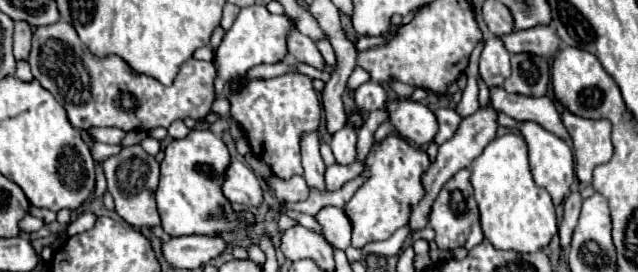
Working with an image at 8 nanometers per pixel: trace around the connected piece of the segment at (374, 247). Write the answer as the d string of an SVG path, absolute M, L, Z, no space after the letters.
M402 228L402 230L396 230L388 240L382 240L382 242L372 242L365 245L362 248L363 254L370 253L380 254L380 256L396 256L406 240L406 236L410 234L410 228Z

